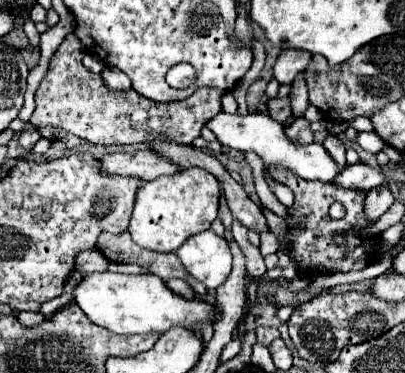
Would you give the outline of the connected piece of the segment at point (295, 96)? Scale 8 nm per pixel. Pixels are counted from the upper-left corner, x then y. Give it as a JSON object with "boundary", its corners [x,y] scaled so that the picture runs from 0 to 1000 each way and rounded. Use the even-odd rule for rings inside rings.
{"boundary":[[[751,198],[736,204],[736,214],[726,214],[721,241],[716,241],[716,284],[721,284],[721,316],[736,322],[751,311],[751,295],[760,290],[760,241],[756,241],[756,220],[751,220]]]}

